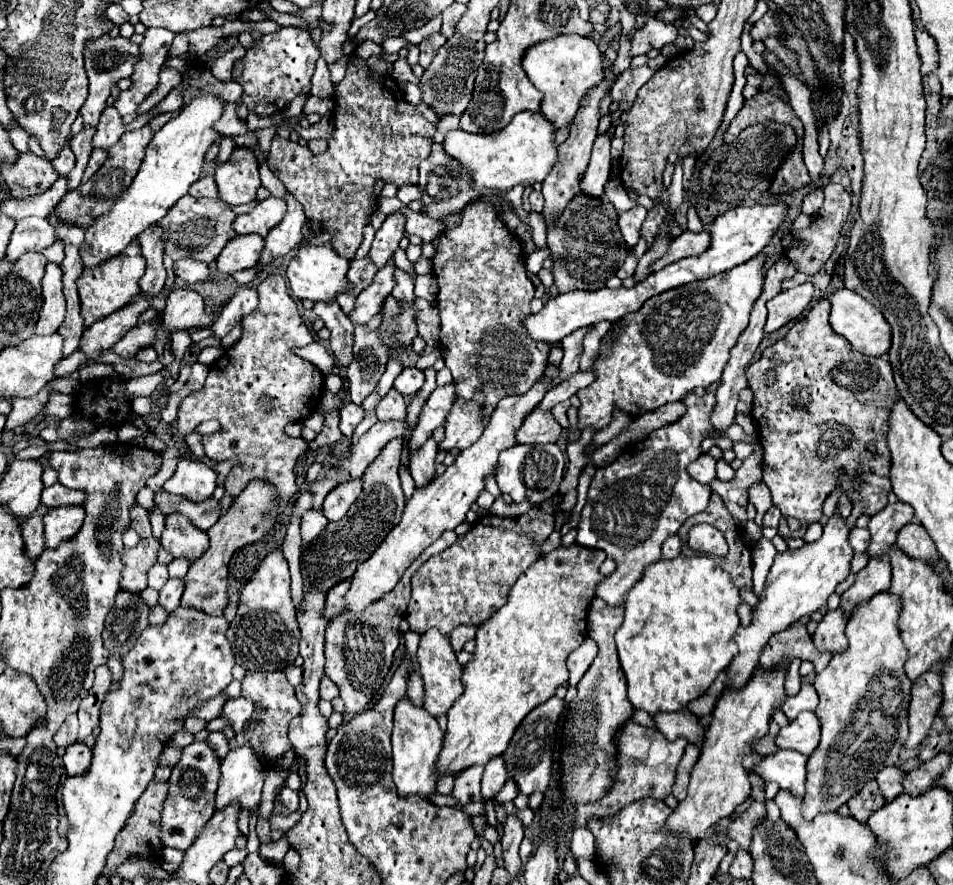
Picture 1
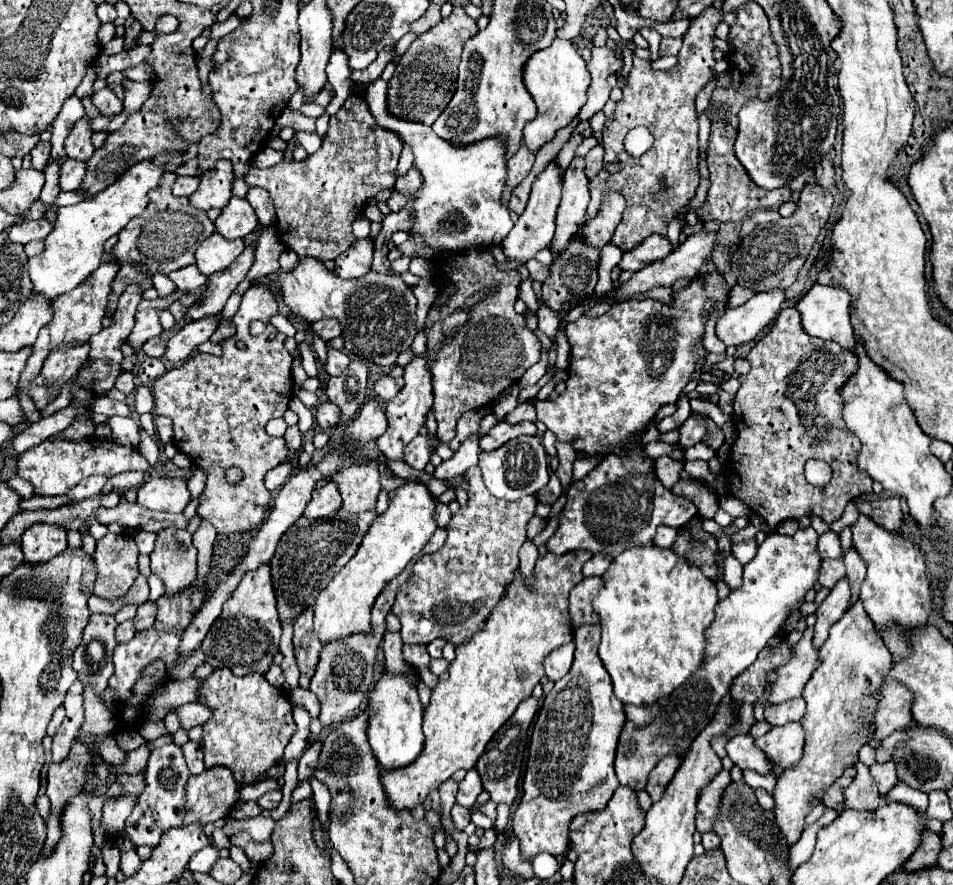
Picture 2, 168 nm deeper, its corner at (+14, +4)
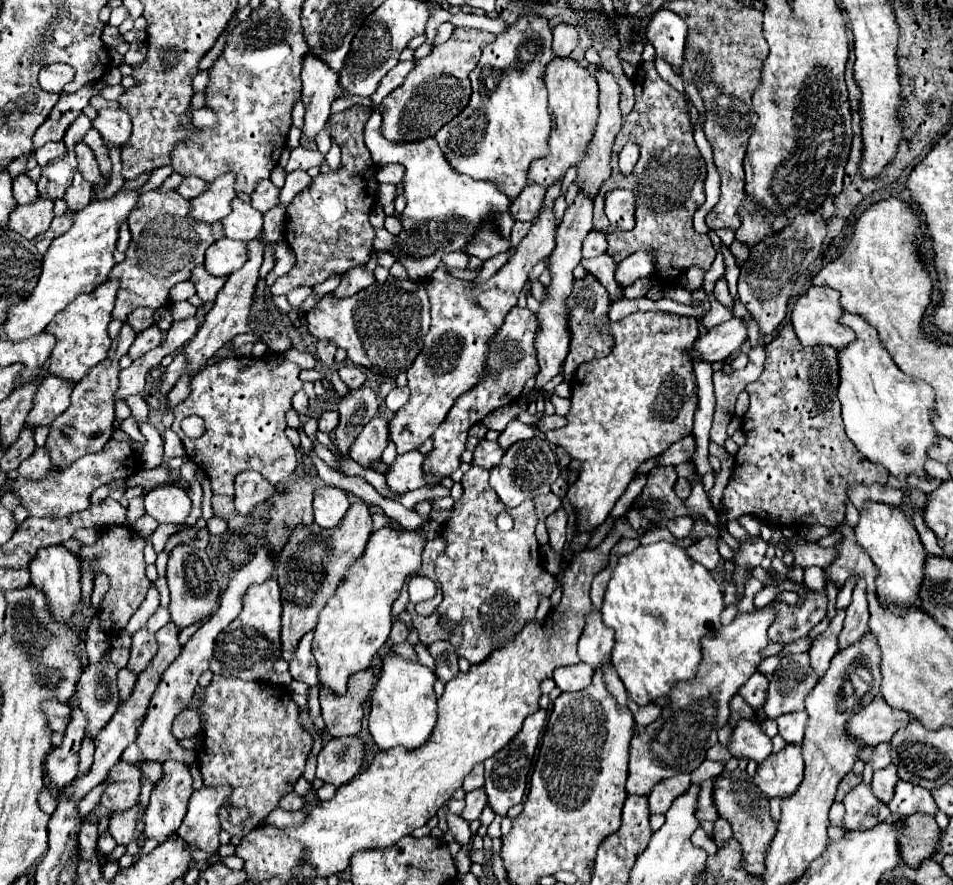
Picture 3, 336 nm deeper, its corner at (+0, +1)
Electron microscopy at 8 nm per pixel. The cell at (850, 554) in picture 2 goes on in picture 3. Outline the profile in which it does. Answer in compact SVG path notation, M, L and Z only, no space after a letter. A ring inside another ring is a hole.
M856 583L852 603L846 609L844 629L838 637L838 651L854 645L868 633L868 601L866 601L866 583Z

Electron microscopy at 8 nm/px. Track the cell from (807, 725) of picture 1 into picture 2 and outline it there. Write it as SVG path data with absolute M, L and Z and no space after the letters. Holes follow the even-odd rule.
M800 722L774 726L770 732L756 738L756 746L764 750L766 756L780 768L790 768L802 756L804 730L800 728Z

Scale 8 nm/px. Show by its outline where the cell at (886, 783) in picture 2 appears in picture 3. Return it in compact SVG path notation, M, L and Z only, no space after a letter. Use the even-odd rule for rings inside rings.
M888 765L880 771L874 773L874 779L872 779L872 791L874 795L888 805L888 801L894 797L894 787L898 783L898 773L896 773L896 767L894 765Z

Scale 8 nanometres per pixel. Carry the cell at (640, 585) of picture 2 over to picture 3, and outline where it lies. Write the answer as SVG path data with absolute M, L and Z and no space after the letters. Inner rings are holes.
M658 541L652 545L638 545L632 553L618 557L600 611L602 621L616 633L610 661L618 671L628 697L634 699L638 705L646 705L658 697L666 697L674 683L686 681L690 679L690 675L694 675L698 663L702 661L700 639L710 637L718 631L724 605L720 585L700 563L686 555L682 547Z

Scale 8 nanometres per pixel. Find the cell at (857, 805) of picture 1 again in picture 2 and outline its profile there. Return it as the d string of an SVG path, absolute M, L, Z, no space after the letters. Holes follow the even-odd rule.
M848 768L848 770L840 776L840 780L836 780L836 782L828 788L828 792L824 794L824 804L826 804L826 808L832 808L832 810L836 810L836 812L842 812L842 810L844 810L844 790L852 784L854 776L856 776L856 770L854 770L854 768Z

